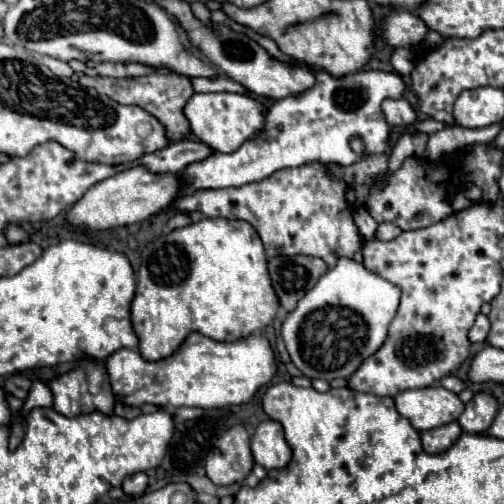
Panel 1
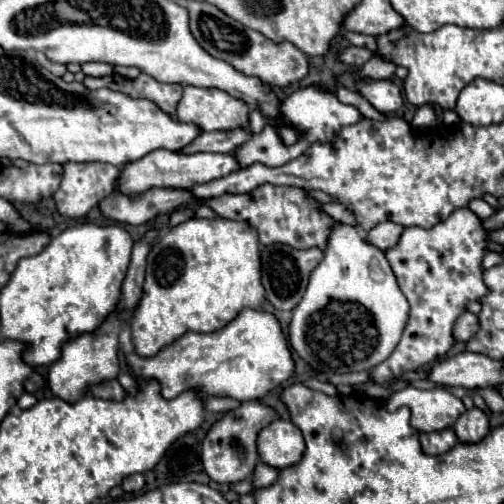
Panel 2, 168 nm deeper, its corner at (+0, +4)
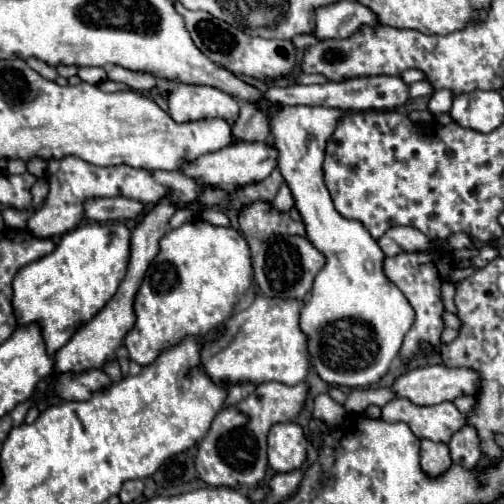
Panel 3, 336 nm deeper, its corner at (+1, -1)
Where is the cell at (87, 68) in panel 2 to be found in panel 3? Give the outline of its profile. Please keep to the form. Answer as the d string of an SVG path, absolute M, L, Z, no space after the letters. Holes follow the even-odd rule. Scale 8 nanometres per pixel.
M81 66L79 68L79 78L87 84L99 84L99 82L105 82L107 80L107 74L103 68L89 68L89 66Z

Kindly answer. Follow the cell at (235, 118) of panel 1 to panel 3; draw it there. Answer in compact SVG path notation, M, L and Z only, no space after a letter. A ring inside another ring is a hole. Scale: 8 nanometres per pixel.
M177 84L169 92L169 116L175 122L191 122L203 118L237 120L239 102L215 86Z

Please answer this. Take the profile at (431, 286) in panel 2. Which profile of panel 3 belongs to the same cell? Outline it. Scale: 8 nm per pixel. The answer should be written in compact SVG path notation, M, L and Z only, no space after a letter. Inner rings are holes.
M409 252L409 254L397 254L393 258L385 258L385 274L387 278L405 294L405 298L409 300L409 304L415 310L415 322L411 326L411 330L405 336L403 348L401 348L401 356L403 360L409 360L411 356L419 354L419 342L429 342L435 350L439 350L439 336L443 332L443 320L441 320L441 312L443 302L441 302L441 284L447 282L449 272L451 272L453 264L449 256L437 254L437 252Z

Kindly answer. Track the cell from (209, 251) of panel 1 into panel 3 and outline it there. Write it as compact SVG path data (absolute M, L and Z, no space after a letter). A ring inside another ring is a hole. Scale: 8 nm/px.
M205 220L187 222L167 232L135 296L135 326L125 336L129 358L139 366L151 364L159 352L185 336L205 336L219 328L251 284L251 252L235 228L213 226Z

